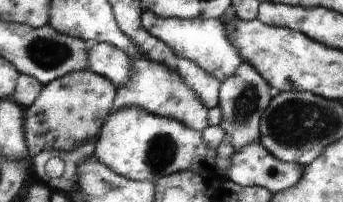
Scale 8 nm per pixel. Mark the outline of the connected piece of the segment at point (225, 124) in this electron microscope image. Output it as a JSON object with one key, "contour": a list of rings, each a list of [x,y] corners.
{"contour":[[[242,61],[234,77],[221,83],[220,103],[217,105],[221,111],[220,129],[224,131],[224,142],[230,143],[234,151],[244,149],[250,143],[261,143],[260,120],[270,101],[281,91],[268,85],[264,77],[251,65]]]}

